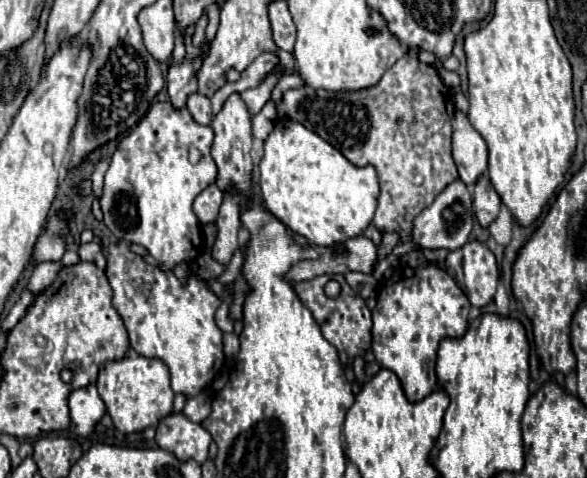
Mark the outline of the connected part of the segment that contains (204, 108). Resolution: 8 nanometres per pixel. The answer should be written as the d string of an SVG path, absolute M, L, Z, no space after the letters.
M191 94L187 100L187 110L191 112L193 120L201 126L209 126L213 120L213 112L211 112L211 102L209 98L201 96L201 94Z

